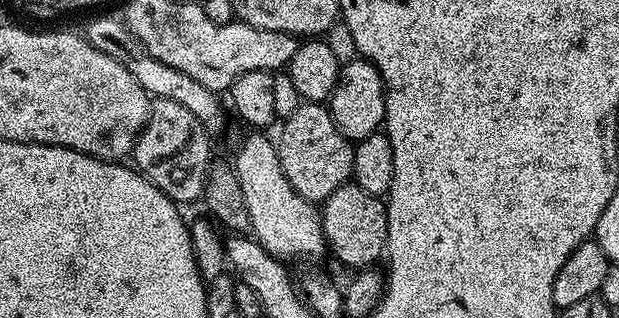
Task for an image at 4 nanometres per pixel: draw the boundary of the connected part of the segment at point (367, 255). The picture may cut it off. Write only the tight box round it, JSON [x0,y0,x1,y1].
[321,181,387,269]

